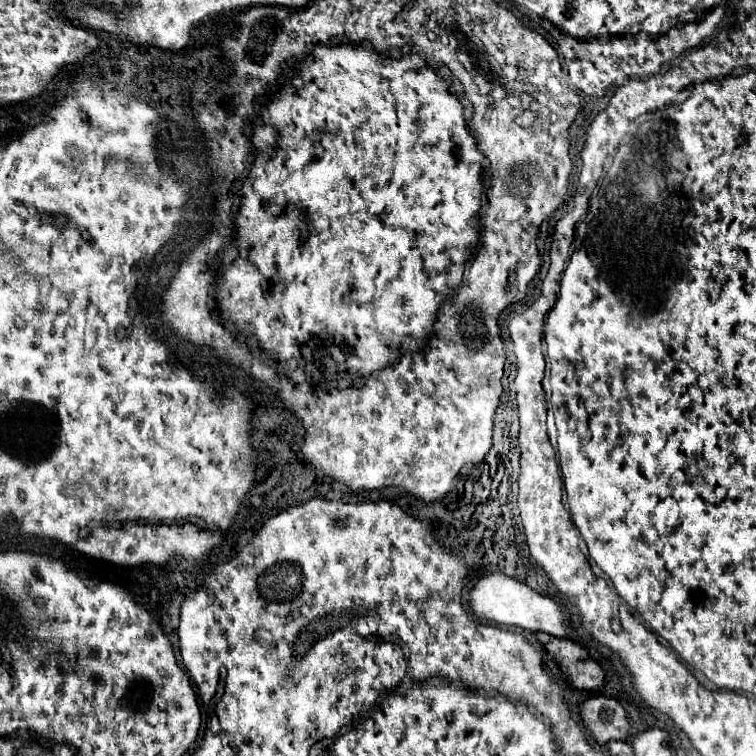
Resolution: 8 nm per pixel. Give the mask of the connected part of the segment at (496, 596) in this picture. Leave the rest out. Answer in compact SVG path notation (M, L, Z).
M493 572L493 574L483 574L475 586L469 590L469 608L475 616L495 622L495 624L505 624L505 626L521 626L529 632L545 632L551 636L565 636L565 624L563 624L563 614L559 606L547 598L531 590L527 584L509 578L505 574Z

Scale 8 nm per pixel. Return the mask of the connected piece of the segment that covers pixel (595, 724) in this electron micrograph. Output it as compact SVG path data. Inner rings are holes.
M591 696L585 702L581 702L579 708L579 716L585 728L593 734L593 738L599 744L627 738L627 714L617 700L607 696Z

